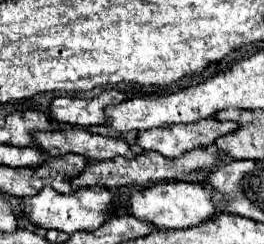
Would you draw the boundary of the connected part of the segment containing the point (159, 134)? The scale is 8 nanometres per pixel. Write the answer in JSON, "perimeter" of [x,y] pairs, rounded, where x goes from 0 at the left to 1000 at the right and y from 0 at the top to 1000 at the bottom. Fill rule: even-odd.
{"perimeter":[[[758,488],[750,504],[712,512],[652,512],[530,537],[515,561],[515,594],[545,619],[576,611],[621,643],[682,643],[735,602],[788,602],[826,561],[894,537],[886,496],[818,496],[818,488]]]}

